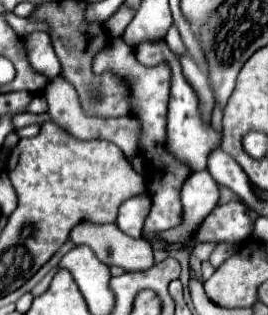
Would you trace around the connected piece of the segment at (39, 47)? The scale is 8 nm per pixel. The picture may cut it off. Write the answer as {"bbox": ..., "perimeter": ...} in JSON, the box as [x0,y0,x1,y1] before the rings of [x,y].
{"bbox":[23,33,61,77],"perimeter":[[[31,33],[23,39],[25,39],[29,63],[33,65],[33,69],[47,75],[47,77],[59,77],[61,75],[61,63],[53,51],[51,37],[47,33]]]}

